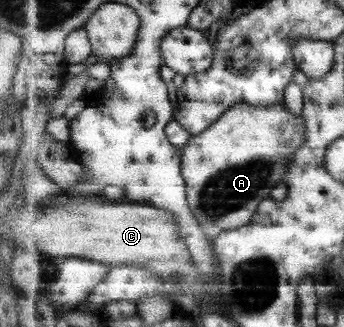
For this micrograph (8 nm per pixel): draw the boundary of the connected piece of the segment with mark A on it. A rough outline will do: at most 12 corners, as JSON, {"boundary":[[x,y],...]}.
{"boundary":[[236,104],[183,148],[203,230],[247,226],[307,142],[285,104]]}

